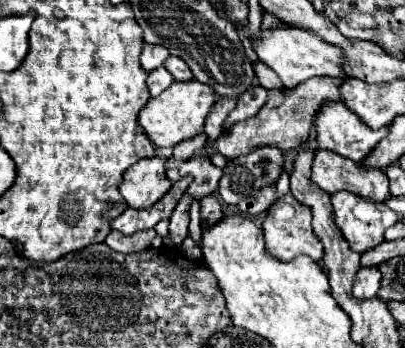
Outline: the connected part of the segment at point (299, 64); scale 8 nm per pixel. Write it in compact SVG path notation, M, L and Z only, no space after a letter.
M293 25L283 27L283 29L265 29L265 31L259 31L257 35L251 35L251 43L253 43L253 49L259 55L259 59L279 75L283 87L287 87L287 89L297 87L299 83L303 83L311 77L321 77L321 75L341 77L341 79L347 77L341 69L343 51L339 47L329 45L313 31L293 27Z

